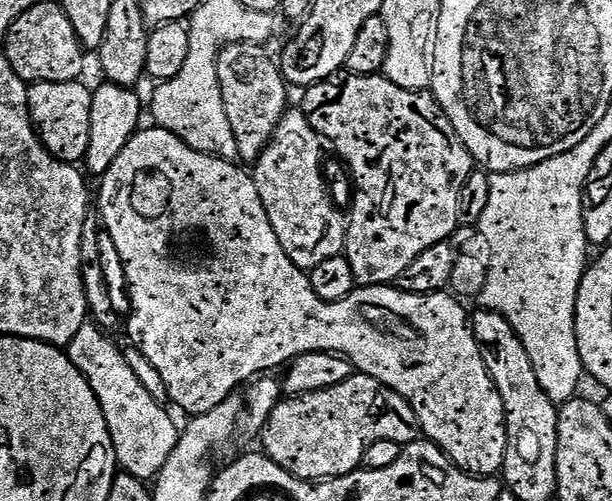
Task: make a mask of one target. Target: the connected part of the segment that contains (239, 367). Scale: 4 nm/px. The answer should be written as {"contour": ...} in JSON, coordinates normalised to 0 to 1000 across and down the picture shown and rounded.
{"contour":[[[230,255],[224,259],[222,269],[206,287],[206,295],[199,295],[199,303],[190,313],[183,333],[167,349],[167,363],[170,363],[170,367],[163,383],[163,419],[170,425],[168,457],[185,475],[186,495],[191,499],[191,507],[196,513],[194,529],[199,537],[203,535],[203,555],[209,561],[209,587],[216,593],[216,629],[212,629],[211,635],[206,635],[206,651],[209,643],[209,667],[216,673],[214,689],[229,697],[232,711],[239,711],[239,719],[245,719],[245,727],[252,727],[252,735],[258,735],[258,745],[265,749],[265,758],[271,764],[271,774],[275,776],[275,802],[279,804],[279,808],[284,806],[291,816],[302,818],[302,822],[307,824],[307,830],[337,826],[350,814],[356,814],[356,810],[373,794],[381,792],[381,788],[391,780],[386,776],[389,776],[397,762],[408,760],[407,764],[410,764],[413,756],[430,749],[433,743],[448,743],[441,739],[451,739],[456,731],[459,731],[459,735],[469,733],[487,711],[493,711],[495,707],[511,707],[513,703],[526,703],[528,707],[559,707],[567,723],[574,723],[577,733],[580,733],[587,745],[605,750],[611,758],[618,758],[631,774],[650,782],[650,790],[657,790],[670,804],[686,840],[691,872],[698,876],[698,880],[711,882],[714,890],[719,890],[722,902],[739,916],[742,928],[753,930],[755,936],[763,938],[768,946],[781,946],[786,950],[810,950],[822,940],[824,912],[830,902],[830,844],[824,830],[820,790],[814,782],[807,758],[797,749],[797,737],[791,725],[791,701],[784,689],[784,681],[778,677],[778,667],[771,659],[766,621],[758,621],[758,611],[748,597],[737,595],[737,585],[732,583],[721,583],[716,587],[672,587],[670,583],[649,575],[645,569],[636,567],[631,571],[588,571],[577,579],[572,591],[565,591],[562,603],[528,603],[520,591],[520,583],[513,583],[508,553],[505,553],[498,541],[489,539],[474,519],[474,511],[461,495],[461,487],[448,463],[448,447],[441,447],[441,431],[435,431],[435,415],[428,407],[428,391],[422,391],[417,353],[413,353],[407,341],[404,347],[404,343],[399,341],[404,337],[400,337],[397,329],[387,327],[384,321],[369,315],[355,315],[350,309],[333,307],[330,301],[320,301],[317,295],[307,291],[299,275],[294,275],[292,269],[283,267],[276,259],[263,255],[250,257],[252,259],[240,259],[240,255]]]}

